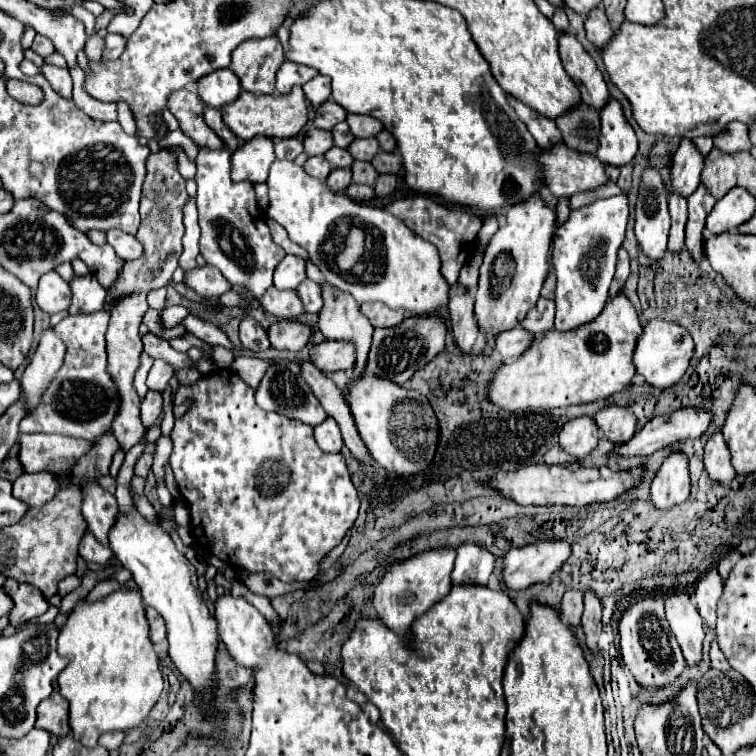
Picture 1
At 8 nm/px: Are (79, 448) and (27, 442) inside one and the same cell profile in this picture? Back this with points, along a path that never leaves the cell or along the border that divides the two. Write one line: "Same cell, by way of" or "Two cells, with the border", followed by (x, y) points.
Same cell, by way of (45, 439)

